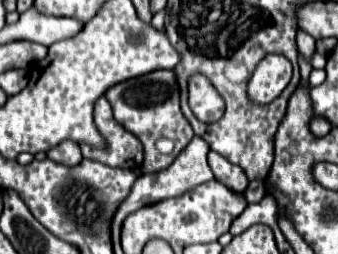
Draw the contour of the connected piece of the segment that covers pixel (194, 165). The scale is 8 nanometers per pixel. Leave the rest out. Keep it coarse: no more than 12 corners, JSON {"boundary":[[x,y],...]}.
{"boundary":[[194,136],[170,170],[144,174],[120,202],[110,230],[128,214],[184,196],[214,180],[208,144]]}

